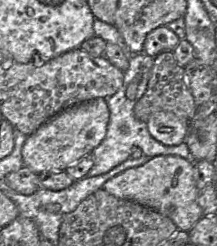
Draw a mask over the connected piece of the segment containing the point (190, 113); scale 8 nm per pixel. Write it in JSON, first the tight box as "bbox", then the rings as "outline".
{"bbox":[134,51,198,122],"outline":[[[164,51],[155,56],[147,90],[134,107],[135,117],[142,122],[147,122],[153,113],[168,111],[191,121],[195,117],[197,109],[198,106],[187,84],[185,70],[178,64],[174,53],[172,51]]]}

